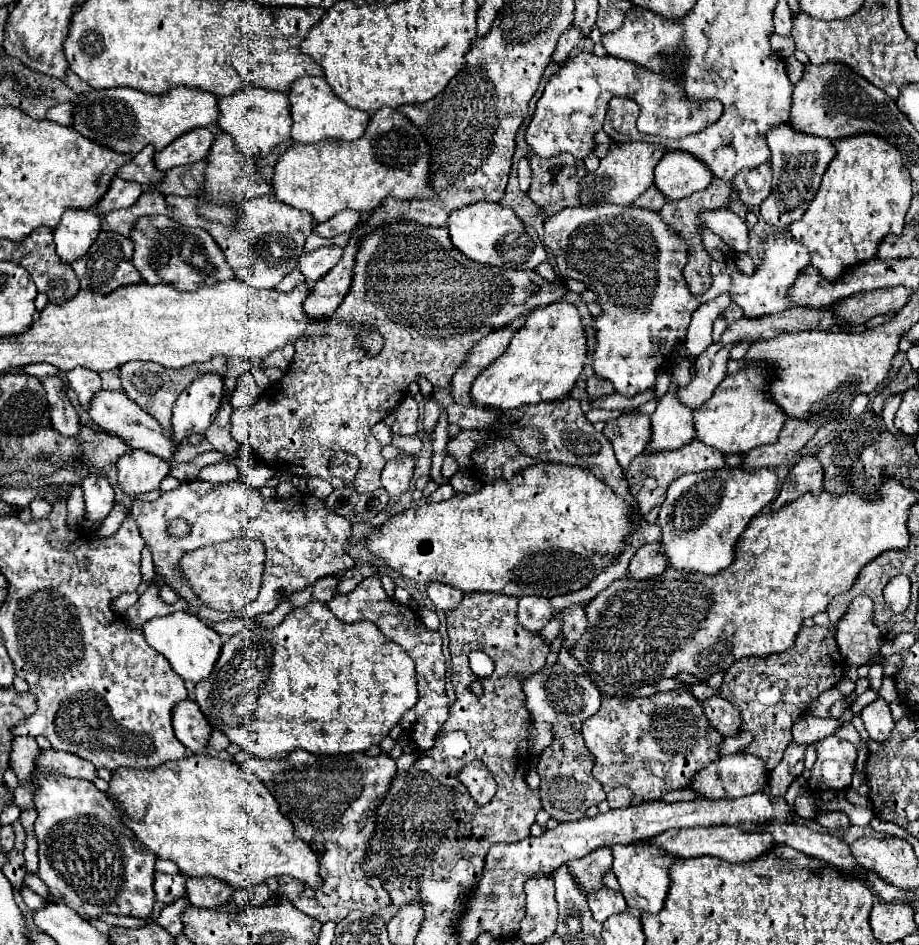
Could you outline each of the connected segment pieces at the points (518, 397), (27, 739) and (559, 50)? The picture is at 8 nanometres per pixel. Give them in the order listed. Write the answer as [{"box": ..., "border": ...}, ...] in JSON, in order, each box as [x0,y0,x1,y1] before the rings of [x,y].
[{"box":[471,300,587,410],"border":[[[563,300],[537,308],[537,310],[533,310],[533,314],[527,316],[525,326],[513,334],[509,348],[473,380],[471,400],[475,406],[501,408],[501,410],[513,410],[513,408],[519,408],[525,404],[539,404],[539,402],[547,402],[547,400],[561,400],[571,392],[577,376],[583,370],[585,360],[587,360],[585,334],[581,328],[577,308]]]},{"box":[11,736,37,784],"border":[[[23,736],[13,740],[13,752],[11,752],[11,766],[19,780],[19,784],[29,780],[29,774],[33,772],[33,762],[37,758],[37,744],[33,736]]]},{"box":[551,28,581,64],"border":[[[571,28],[567,32],[561,34],[559,42],[557,42],[557,48],[555,48],[555,54],[551,56],[551,62],[553,64],[563,64],[569,56],[569,52],[577,46],[577,42],[581,40],[581,32],[577,28]]]}]

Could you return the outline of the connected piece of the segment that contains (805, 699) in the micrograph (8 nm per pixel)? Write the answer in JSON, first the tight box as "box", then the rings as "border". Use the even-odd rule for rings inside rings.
{"box":[719,626,846,772],"border":[[[823,626],[801,628],[795,644],[781,654],[737,660],[723,674],[719,696],[729,700],[741,712],[739,732],[753,734],[753,742],[741,752],[761,758],[765,762],[765,770],[771,772],[781,762],[785,748],[793,742],[791,728],[795,720],[805,716],[809,704],[821,692],[833,688],[841,680],[845,668],[846,663],[839,654],[835,638]]]}

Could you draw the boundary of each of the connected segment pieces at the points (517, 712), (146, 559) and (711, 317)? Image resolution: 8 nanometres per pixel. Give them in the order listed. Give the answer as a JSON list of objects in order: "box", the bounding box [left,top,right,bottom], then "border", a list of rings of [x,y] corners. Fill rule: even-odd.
[{"box":[365,592,551,908],"border":[[[479,592],[465,594],[461,604],[445,614],[451,650],[451,682],[457,694],[457,702],[451,706],[447,722],[439,728],[435,746],[423,756],[419,756],[419,760],[409,768],[409,772],[395,776],[395,780],[391,782],[385,802],[379,806],[377,834],[371,842],[371,856],[365,860],[367,870],[379,872],[379,876],[387,874],[385,890],[391,894],[391,900],[397,908],[409,904],[411,900],[421,900],[421,890],[425,890],[425,882],[429,882],[429,870],[433,870],[433,862],[437,862],[437,850],[441,850],[441,842],[445,842],[445,838],[485,840],[491,846],[497,842],[519,842],[529,836],[529,826],[535,822],[535,814],[541,810],[539,790],[531,790],[525,782],[529,754],[527,734],[531,726],[531,716],[525,708],[521,676],[529,676],[533,670],[541,670],[545,666],[551,642],[545,640],[539,632],[529,634],[529,630],[525,630],[517,622],[517,598],[513,596]],[[473,650],[485,652],[495,662],[495,670],[491,676],[479,678],[473,674],[473,670],[469,668],[469,652]],[[471,682],[481,682],[481,696],[475,696],[471,692]],[[473,760],[483,760],[483,764],[489,766],[497,782],[497,794],[485,806],[477,806],[465,790],[465,786],[455,778],[461,766]]]},{"box":[141,545,155,583],"border":[[[147,545],[143,548],[141,552],[142,560],[141,560],[141,573],[142,580],[146,583],[152,583],[155,571],[151,553]]]},{"box":[685,294,731,358],"border":[[[727,294],[717,296],[715,300],[701,304],[691,320],[689,332],[687,332],[687,340],[685,340],[685,350],[687,356],[697,358],[699,354],[703,354],[707,350],[707,346],[711,344],[711,330],[713,330],[713,322],[725,312],[725,308],[731,304]]]}]

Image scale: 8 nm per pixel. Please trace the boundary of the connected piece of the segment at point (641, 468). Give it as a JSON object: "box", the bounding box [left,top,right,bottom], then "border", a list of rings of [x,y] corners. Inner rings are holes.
{"box":[623,438,725,524],"border":[[[693,438],[693,442],[689,442],[689,446],[683,446],[681,450],[659,450],[653,454],[639,454],[633,460],[633,464],[629,464],[623,470],[623,476],[629,484],[629,492],[633,494],[643,520],[649,524],[657,524],[659,508],[661,508],[661,504],[665,500],[665,492],[673,480],[677,480],[681,474],[699,472],[699,470],[715,470],[721,466],[725,466],[723,454],[719,450],[713,450],[705,444],[701,444],[697,438]]]}

